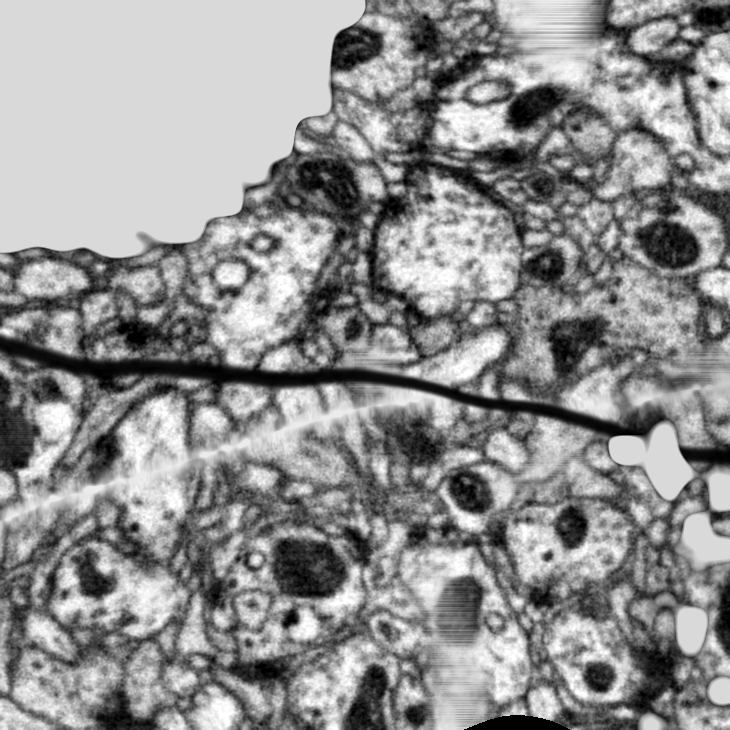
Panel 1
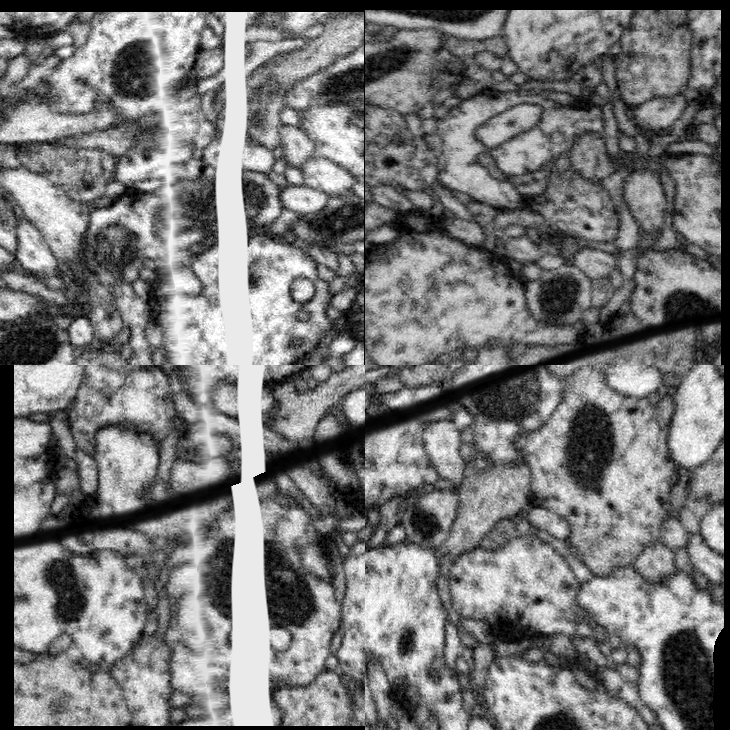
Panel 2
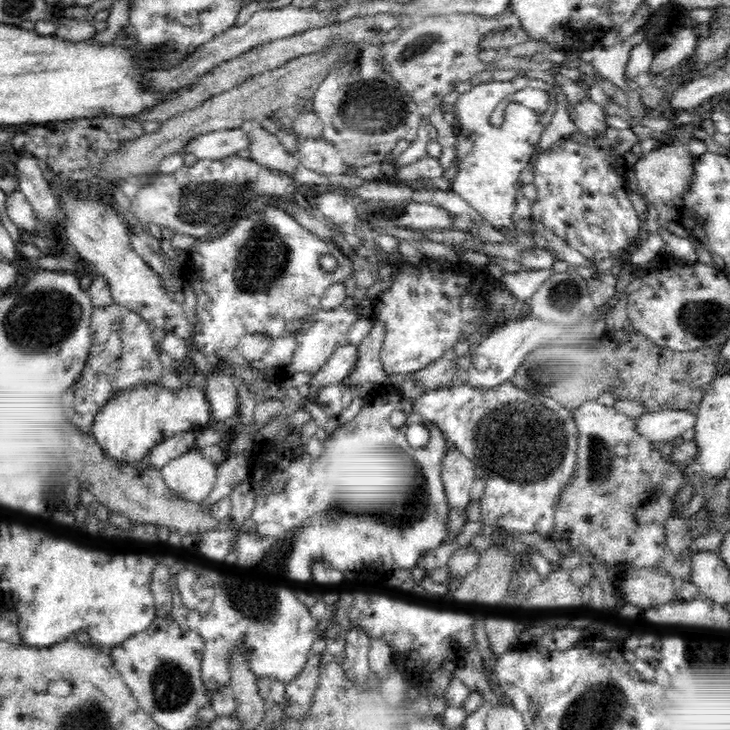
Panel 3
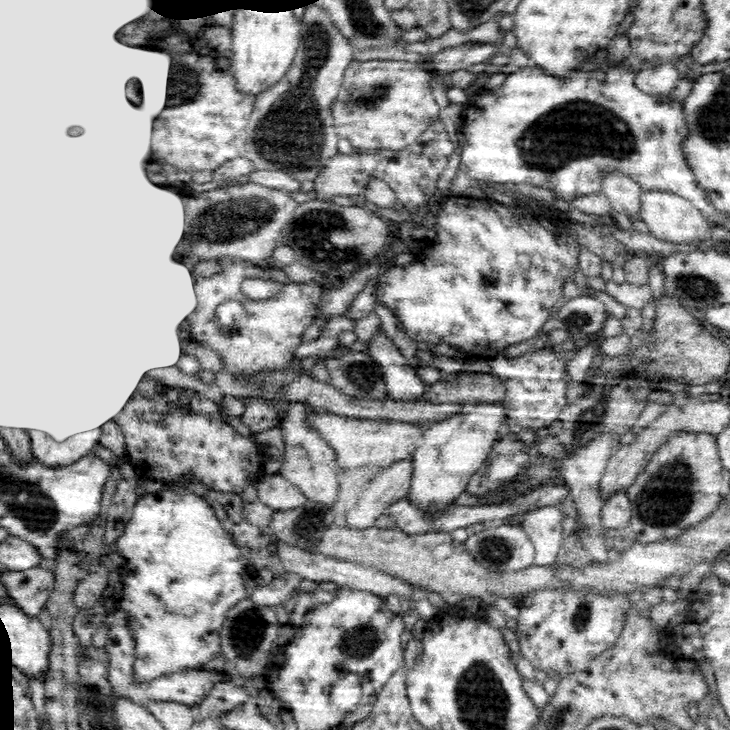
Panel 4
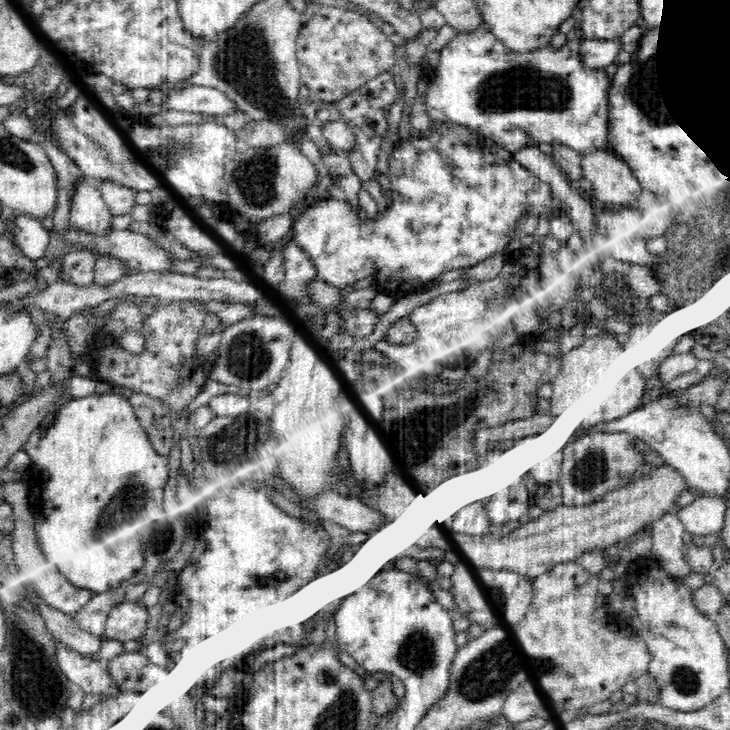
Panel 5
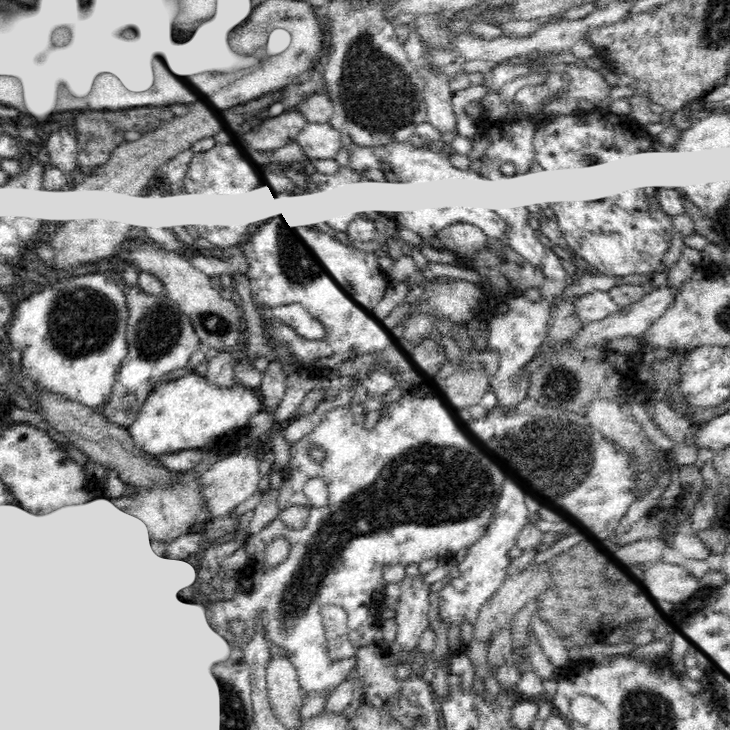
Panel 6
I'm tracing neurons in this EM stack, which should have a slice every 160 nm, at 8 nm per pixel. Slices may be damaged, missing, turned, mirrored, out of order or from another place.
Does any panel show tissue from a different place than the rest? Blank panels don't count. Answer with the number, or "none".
none

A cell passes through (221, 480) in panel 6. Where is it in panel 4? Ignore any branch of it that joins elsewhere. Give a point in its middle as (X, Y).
(280, 494)

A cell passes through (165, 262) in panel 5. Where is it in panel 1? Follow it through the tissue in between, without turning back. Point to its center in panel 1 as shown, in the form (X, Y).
(47, 280)

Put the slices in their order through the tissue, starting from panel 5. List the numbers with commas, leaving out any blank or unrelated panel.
5, 4, 1, 2, 3, 6

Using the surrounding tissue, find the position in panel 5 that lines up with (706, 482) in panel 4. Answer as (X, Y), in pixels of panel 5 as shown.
(631, 452)

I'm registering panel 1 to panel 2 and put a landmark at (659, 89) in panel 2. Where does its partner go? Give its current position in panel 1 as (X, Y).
(667, 0)

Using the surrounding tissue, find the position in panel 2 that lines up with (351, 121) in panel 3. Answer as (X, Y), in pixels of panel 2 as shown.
(335, 122)

